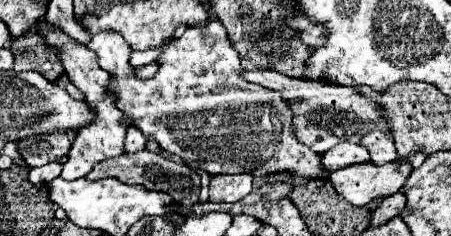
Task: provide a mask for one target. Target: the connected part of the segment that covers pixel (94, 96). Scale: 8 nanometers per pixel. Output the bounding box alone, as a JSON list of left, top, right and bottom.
[41,22,125,180]

